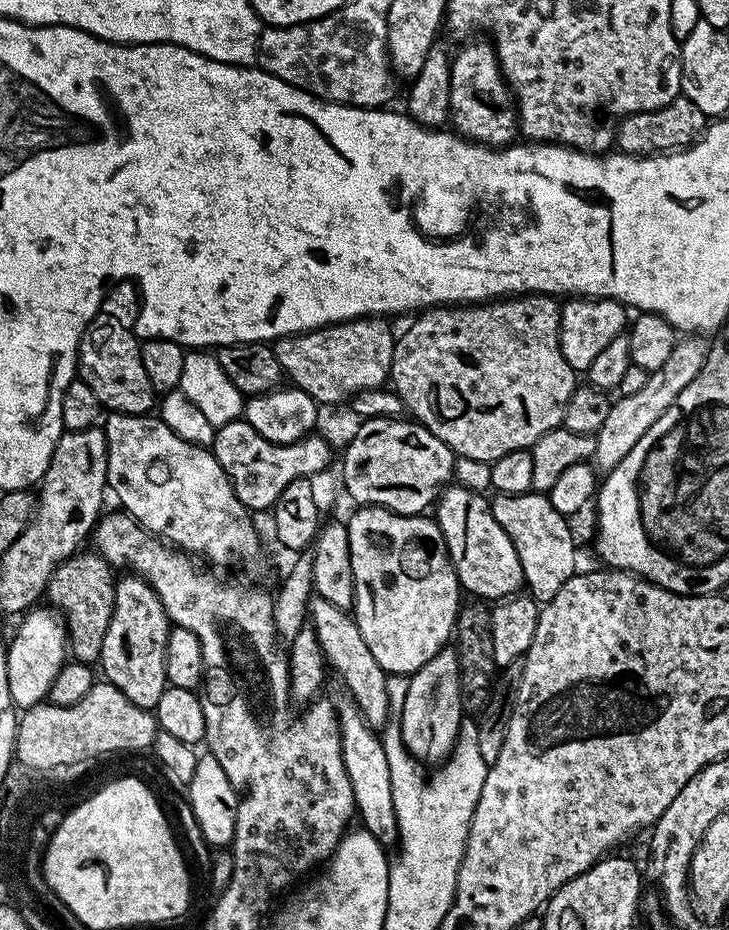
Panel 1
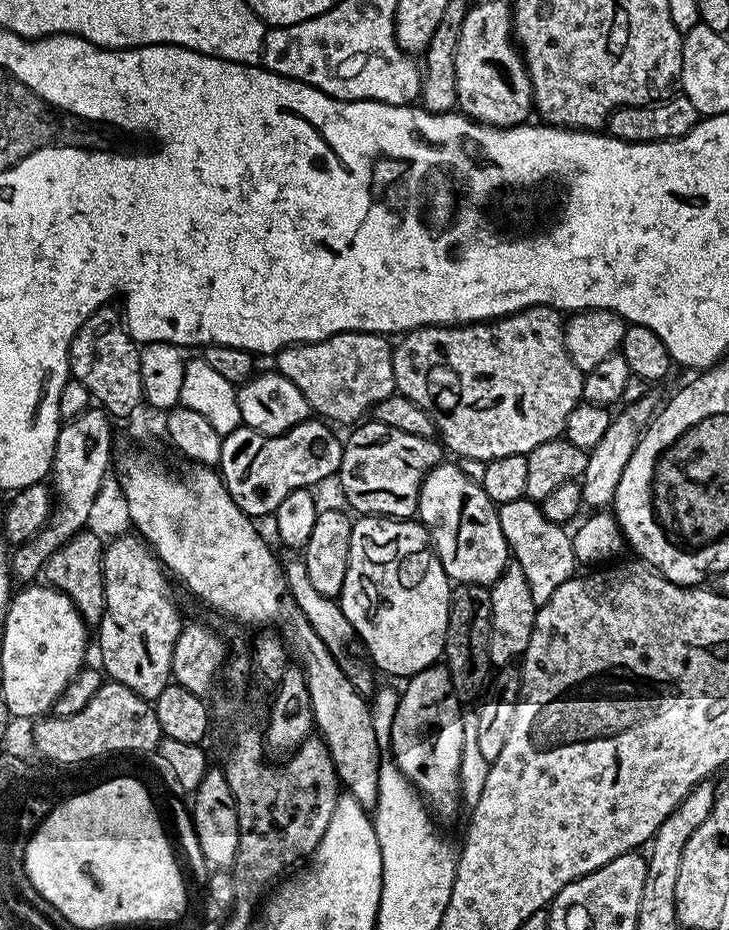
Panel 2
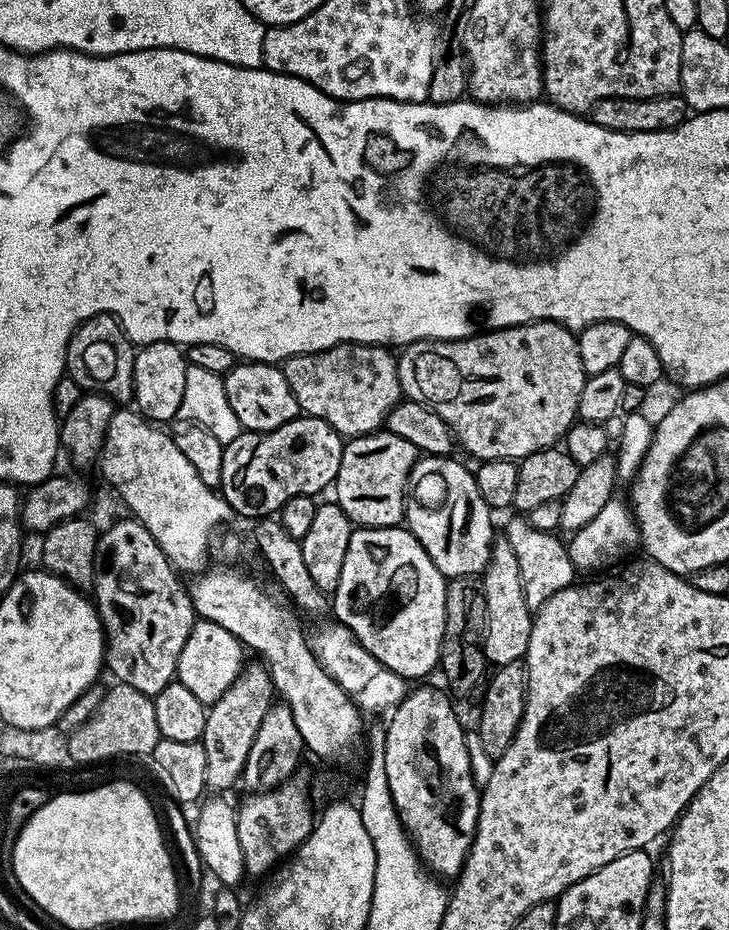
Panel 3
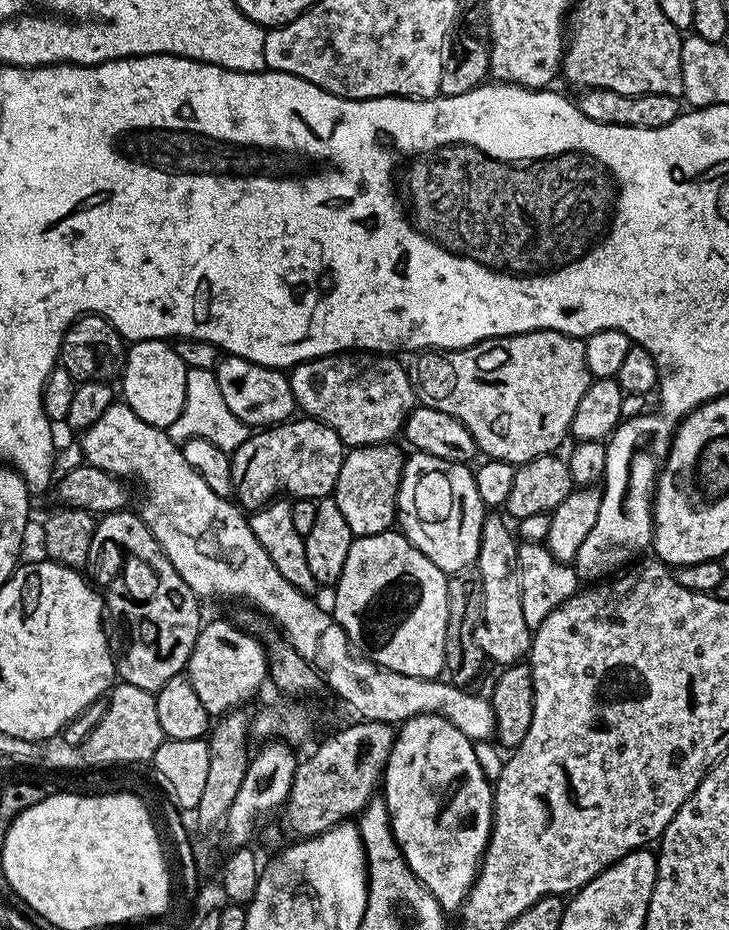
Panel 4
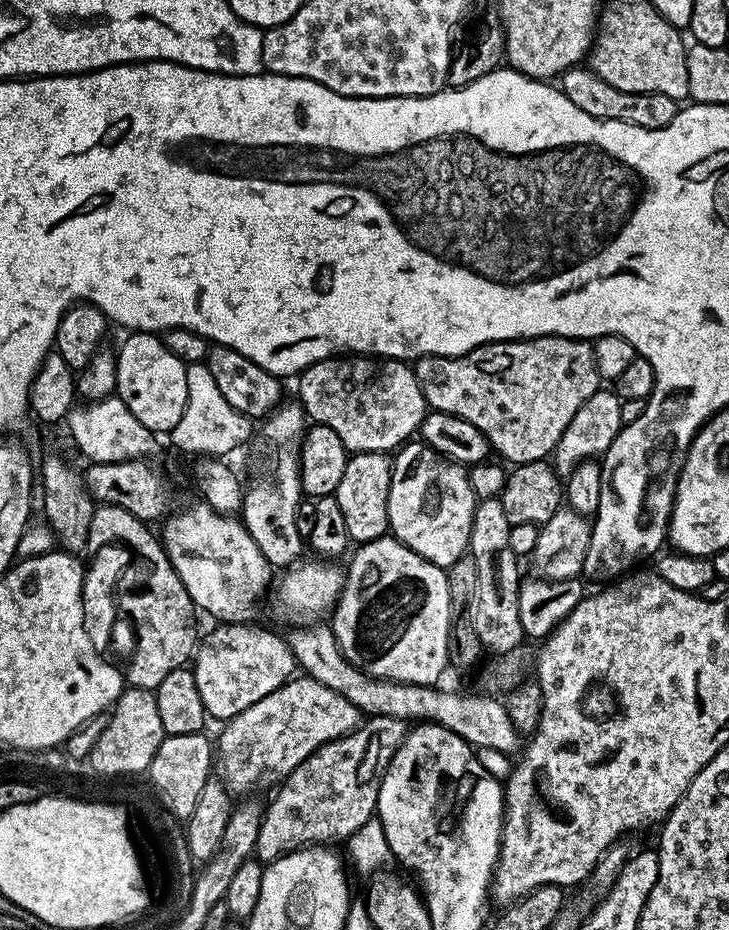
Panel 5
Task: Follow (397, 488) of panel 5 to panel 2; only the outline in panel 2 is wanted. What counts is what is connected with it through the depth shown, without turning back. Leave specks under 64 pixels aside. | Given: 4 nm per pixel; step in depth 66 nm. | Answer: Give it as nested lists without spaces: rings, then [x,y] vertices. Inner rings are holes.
[[[441,462],[426,473],[424,485],[420,487],[418,520],[427,528],[428,537],[432,539],[432,547],[435,548],[436,556],[442,562],[444,573],[448,575],[449,581],[456,584],[491,586],[504,575],[504,567],[510,562],[510,549],[502,534],[497,505],[493,504],[490,498],[486,498],[479,483],[473,477],[471,480],[462,469],[455,468],[447,462]]]

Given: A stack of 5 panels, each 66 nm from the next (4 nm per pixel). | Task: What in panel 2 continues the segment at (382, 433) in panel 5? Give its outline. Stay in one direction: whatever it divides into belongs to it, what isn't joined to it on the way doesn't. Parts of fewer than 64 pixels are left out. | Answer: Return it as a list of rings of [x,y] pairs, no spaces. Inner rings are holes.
[[[339,332],[313,344],[283,348],[275,353],[274,368],[302,390],[302,398],[317,417],[352,426],[363,421],[382,398],[390,398],[396,392],[393,345],[388,340],[379,332]]]

